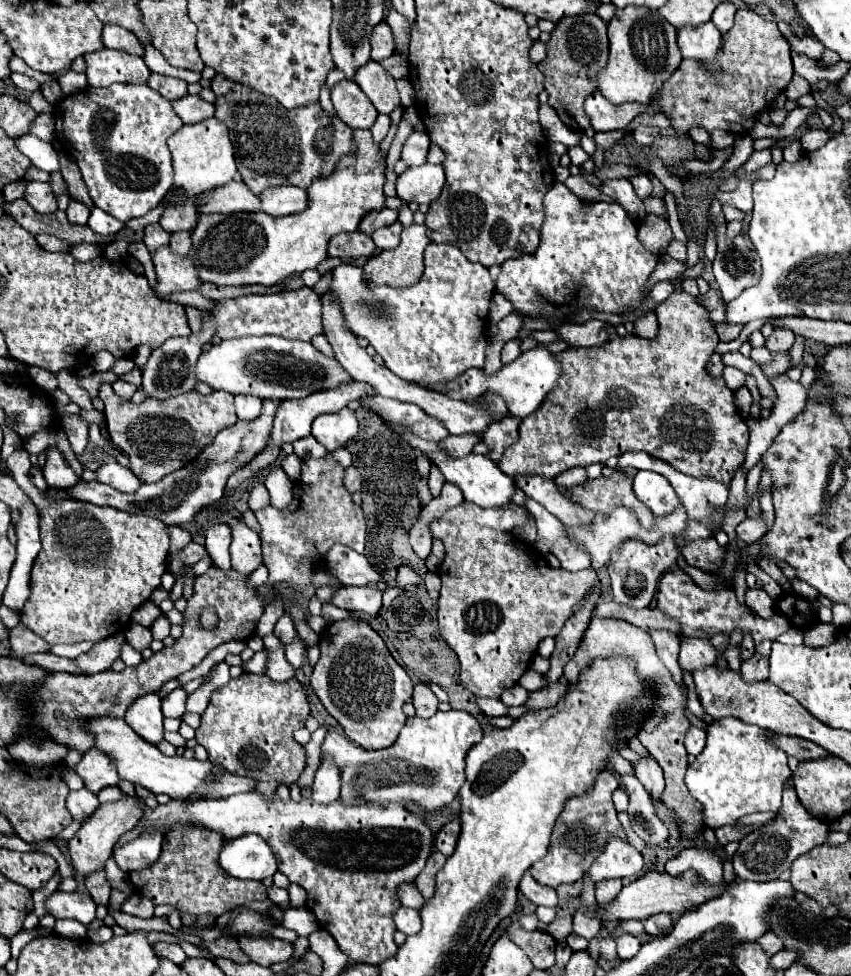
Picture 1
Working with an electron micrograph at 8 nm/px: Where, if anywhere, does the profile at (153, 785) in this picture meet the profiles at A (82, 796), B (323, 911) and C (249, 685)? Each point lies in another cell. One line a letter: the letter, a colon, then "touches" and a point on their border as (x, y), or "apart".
A: apart
B: touches (229, 795)
C: touches (242, 776)

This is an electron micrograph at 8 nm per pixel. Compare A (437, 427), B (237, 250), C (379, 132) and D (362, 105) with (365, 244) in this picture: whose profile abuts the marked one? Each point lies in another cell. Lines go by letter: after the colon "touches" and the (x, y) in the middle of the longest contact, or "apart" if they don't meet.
A: apart
B: touches (336, 235)
C: apart
D: apart

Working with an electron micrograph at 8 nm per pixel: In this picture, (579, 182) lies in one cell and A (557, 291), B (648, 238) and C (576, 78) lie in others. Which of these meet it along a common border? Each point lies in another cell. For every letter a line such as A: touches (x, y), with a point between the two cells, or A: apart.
A: touches (584, 199)
B: apart
C: apart

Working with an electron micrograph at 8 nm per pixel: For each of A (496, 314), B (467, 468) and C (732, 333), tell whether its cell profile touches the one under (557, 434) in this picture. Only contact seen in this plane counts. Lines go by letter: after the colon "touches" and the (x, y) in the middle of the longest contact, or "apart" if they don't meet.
A: apart
B: touches (503, 472)
C: touches (716, 333)

